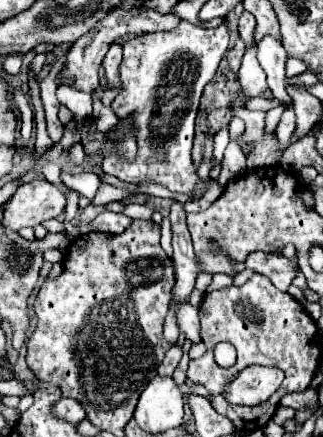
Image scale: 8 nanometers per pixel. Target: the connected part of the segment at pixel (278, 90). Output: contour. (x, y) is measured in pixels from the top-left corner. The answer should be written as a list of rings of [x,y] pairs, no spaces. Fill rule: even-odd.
[[[264,35],[256,47],[258,47],[258,61],[268,75],[270,91],[282,103],[290,103],[290,97],[284,91],[284,65],[286,65],[288,55],[282,41],[272,35]]]

